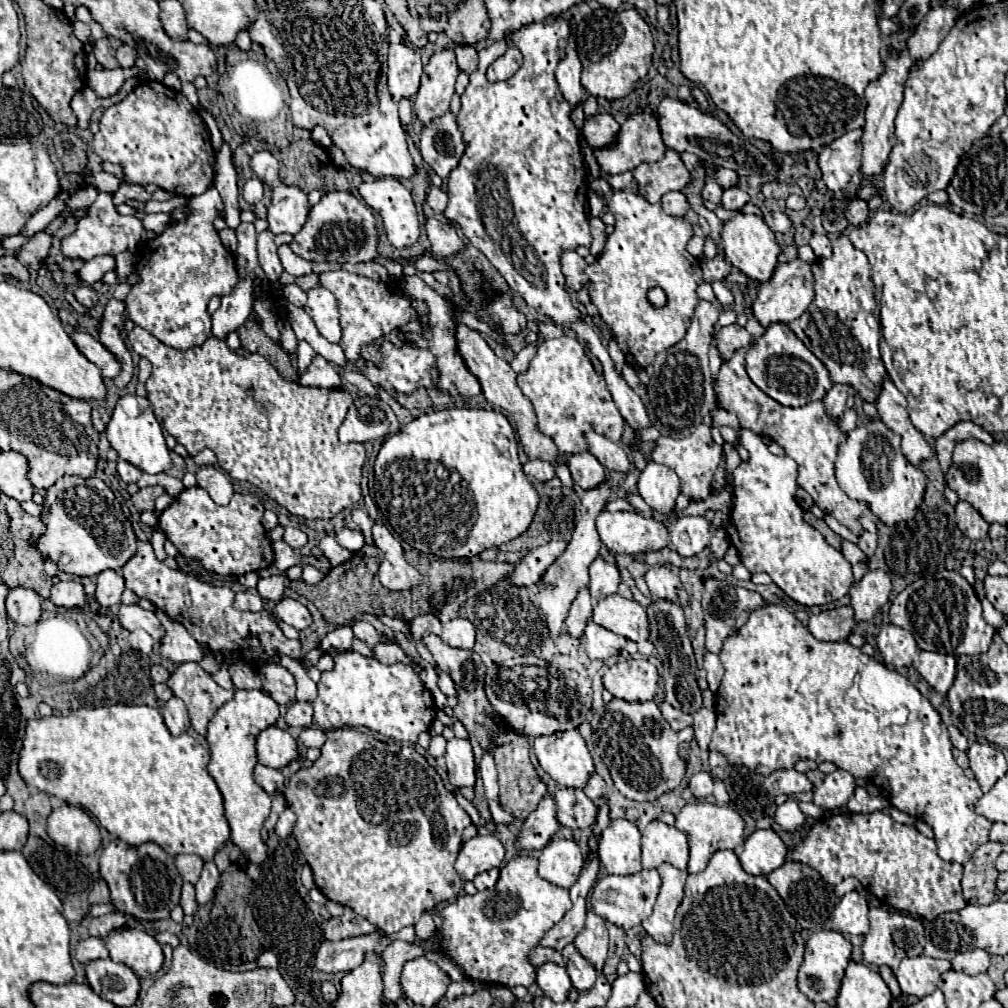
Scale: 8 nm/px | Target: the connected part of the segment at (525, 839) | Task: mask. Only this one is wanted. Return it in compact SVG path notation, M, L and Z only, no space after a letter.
M545 795L537 809L525 819L521 833L519 833L519 847L521 849L543 849L551 837L559 829L559 821L555 815L555 803L551 795Z

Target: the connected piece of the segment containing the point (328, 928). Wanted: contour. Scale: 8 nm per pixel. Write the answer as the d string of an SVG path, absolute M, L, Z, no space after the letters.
M345 909L341 917L331 917L321 923L323 937L327 941L341 941L347 937L359 937L367 933L375 933L377 927L371 925L367 919L359 917L353 909Z

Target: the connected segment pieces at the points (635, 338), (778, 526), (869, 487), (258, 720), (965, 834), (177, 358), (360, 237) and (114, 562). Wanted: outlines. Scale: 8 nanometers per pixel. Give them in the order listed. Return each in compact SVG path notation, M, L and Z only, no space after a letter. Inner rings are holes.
M627 189L615 191L611 195L609 211L613 211L613 215L615 215L615 231L611 235L607 235L607 243L605 243L601 255L595 259L595 263L587 265L585 259L581 255L577 255L575 251L563 251L561 253L561 269L565 275L567 287L571 287L573 291L581 291L581 287L587 287L591 303L599 309L599 317L611 329L613 339L617 341L617 347L623 351L627 363L631 367L645 369L645 367L653 365L657 353L679 343L685 337L687 325L693 317L693 309L699 303L699 297L695 291L703 283L703 271L699 267L699 259L689 255L685 249L687 241L693 237L693 231L691 231L691 225L687 219L675 219L661 209L661 203L651 205L639 193L633 193ZM653 285L663 287L665 293L669 295L669 303L663 309L655 309L645 299L647 291Z
M741 429L741 445L751 457L733 471L731 525L737 531L743 565L751 573L765 571L779 589L801 605L827 605L847 595L853 583L851 563L803 519L805 513L795 499L795 461L769 453L761 437L749 429Z
M879 417L869 419L869 423L847 433L847 441L841 445L835 463L835 475L839 487L851 499L865 501L885 525L895 525L915 517L925 493L925 473L907 461L901 451L901 437L887 429Z
M235 689L233 699L215 711L211 721L207 723L205 733L211 753L207 771L217 781L217 787L223 793L225 817L231 827L231 841L255 865L261 865L267 859L267 843L261 839L261 827L271 809L271 795L267 795L265 789L253 781L253 767L257 765L255 739L261 729L275 725L277 717L279 705L267 693L257 689Z
M763 605L759 609L755 609L747 623L737 629L735 633L731 633L725 641L723 641L723 647L719 651L719 659L725 667L725 673L723 673L723 679L721 679L721 685L715 693L715 713L717 713L717 729L713 733L713 739L709 743L709 751L719 751L727 757L729 763L733 765L745 765L749 771L755 771L755 773L761 773L761 775L769 775L777 769L793 769L793 765L801 759L813 759L817 763L823 763L823 761L831 761L835 763L839 769L845 769L849 771L855 779L857 777L863 777L863 779L869 779L885 799L889 799L889 803L893 807L897 807L899 811L903 813L909 813L921 821L925 821L927 825L931 825L933 833L935 833L935 843L937 843L937 853L941 859L945 861L953 861L953 863L967 863L971 859L971 855L975 853L977 847L981 847L983 843L989 841L989 829L991 829L991 821L977 815L975 813L975 803L977 799L983 795L981 789L979 789L979 783L975 779L967 779L963 769L955 763L953 755L951 755L951 741L949 741L949 735L947 735L947 727L943 725L939 713L931 707L931 703L919 693L919 689L915 685L909 683L907 677L903 677L901 673L893 671L893 669L885 669L879 661L867 657L861 653L861 649L849 645L847 641L837 641L837 643L823 643L823 641L817 641L811 637L811 631L801 623L797 621L797 617L793 613L789 613L783 605ZM839 655L855 655L855 657L849 657L849 661L841 661ZM859 675L861 681L859 681L859 689L861 689L861 695L867 695L867 703L875 707L875 711L857 711L853 707L853 699L847 697L847 689L849 687L839 687L839 677L855 677Z
M141 327L129 333L131 347L151 361L153 371L147 379L147 399L151 401L157 421L177 443L185 445L189 455L209 447L219 467L237 481L249 481L275 499L289 513L304 519L331 519L337 513L351 509L361 499L361 467L365 463L365 447L361 443L341 443L337 429L343 423L353 397L345 389L303 387L285 381L259 353L241 357L231 353L227 343L207 337L199 349L171 349L151 337Z
M333 191L325 193L317 205L311 207L303 229L293 235L289 245L295 255L309 259L309 261L383 261L377 253L377 229L373 211L357 197L347 191Z
M61 477L47 489L41 521L45 533L31 541L31 547L45 559L57 563L59 571L77 577L95 577L105 569L119 571L137 549L137 537L125 519L113 491L97 477Z

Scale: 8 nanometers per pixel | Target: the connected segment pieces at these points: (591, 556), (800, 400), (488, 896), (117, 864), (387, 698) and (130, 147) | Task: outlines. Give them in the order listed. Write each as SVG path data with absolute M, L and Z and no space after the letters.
M603 483L603 485L595 487L595 489L589 489L589 491L581 493L581 519L575 525L573 537L571 537L567 549L551 563L547 573L543 573L541 581L537 583L537 591L539 591L537 593L537 603L539 603L539 609L545 615L545 627L549 631L549 639L555 639L555 637L559 637L565 631L565 617L569 613L571 603L577 597L579 589L583 589L589 583L587 569L599 557L599 551L603 547L603 543L601 543L601 539L597 535L597 529L595 529L595 517L603 511L603 507L605 507L605 503L609 499L609 493L611 493L611 485L609 483Z
M785 323L769 325L759 339L751 341L745 355L745 367L751 381L761 391L787 407L803 407L811 401L823 399L827 389L833 385L825 365L803 345L803 341L795 337L795 333L791 333Z
M519 855L509 859L501 867L499 881L485 891L477 891L475 895L461 893L453 903L447 903L441 911L441 935L445 939L445 955L451 957L451 961L465 973L467 979L485 983L487 987L501 985L501 987L531 987L533 985L533 965L529 963L529 953L539 945L543 935L557 925L563 915L571 909L569 891L555 887L547 881L543 881L537 875L537 859L529 855Z
M119 839L111 841L101 853L99 873L111 891L111 903L115 909L139 921L167 919L171 909L179 905L183 879L175 867L173 857L155 843L131 847Z
M331 649L333 657L333 669L323 671L321 679L317 683L319 695L311 703L313 705L313 723L319 725L323 731L339 729L339 727L367 727L381 735L387 735L397 741L409 741L417 743L419 733L427 731L435 719L435 703L431 693L423 687L419 677L413 673L407 665L383 665L373 657L363 657L355 651L335 651Z
M143 81L139 83L123 101L103 111L99 119L99 133L93 137L93 149L103 161L111 161L121 165L123 169L123 183L127 185L157 185L173 195L193 197L205 193L213 185L213 165L215 165L215 151L211 147L209 131L195 111L195 107L175 89L167 89L159 81Z

